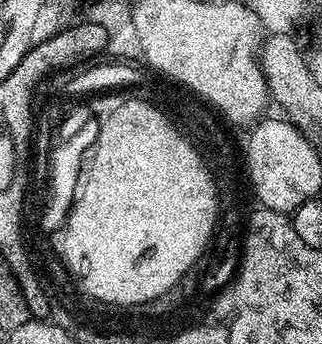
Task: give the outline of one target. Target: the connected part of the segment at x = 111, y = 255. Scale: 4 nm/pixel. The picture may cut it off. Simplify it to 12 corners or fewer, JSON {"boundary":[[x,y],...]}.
{"boundary":[[143,99],[97,116],[58,232],[98,299],[151,299],[215,199]]}

